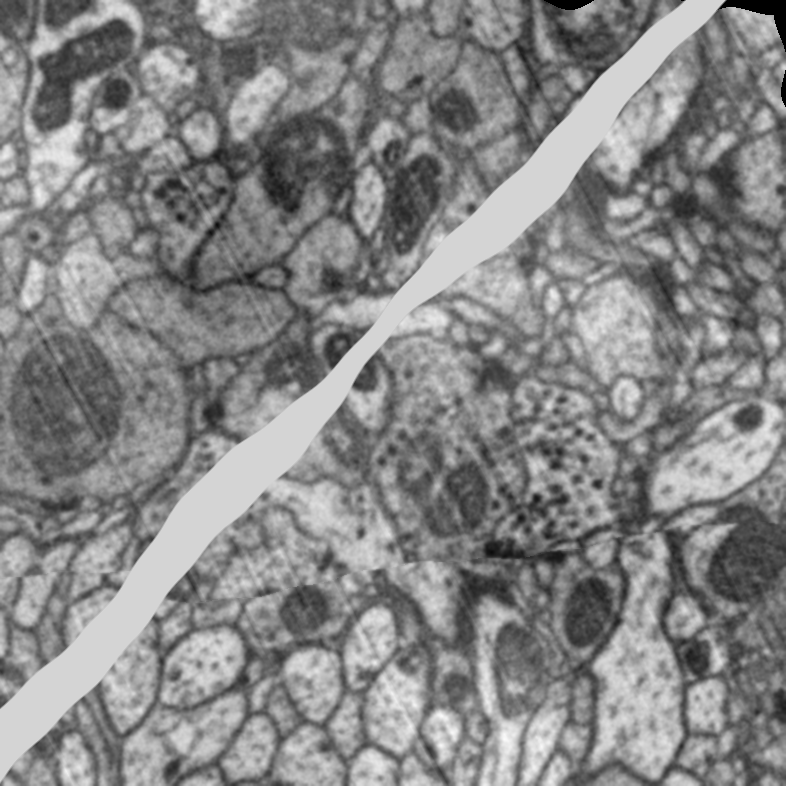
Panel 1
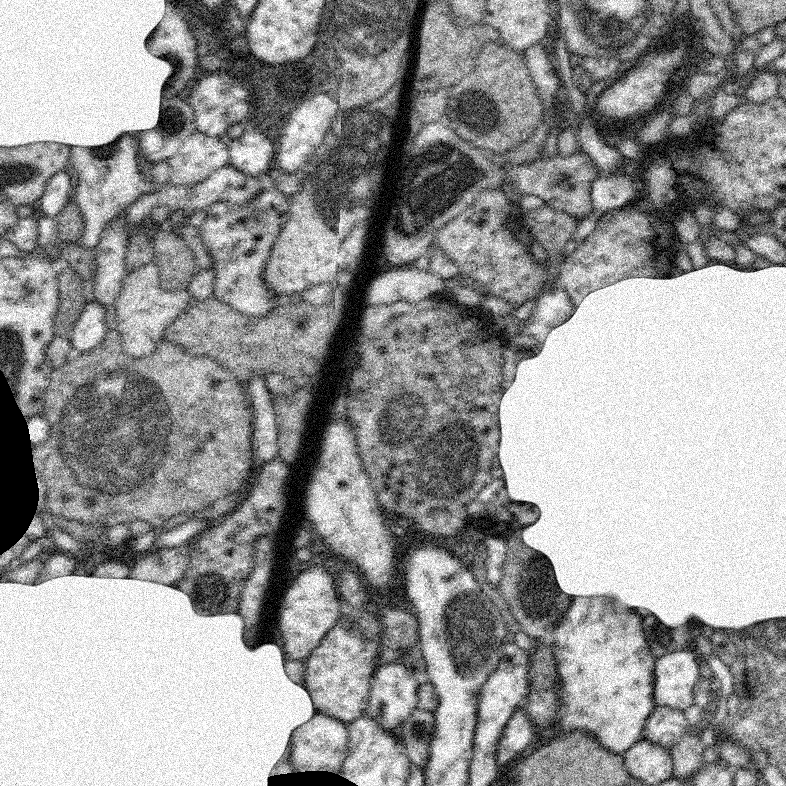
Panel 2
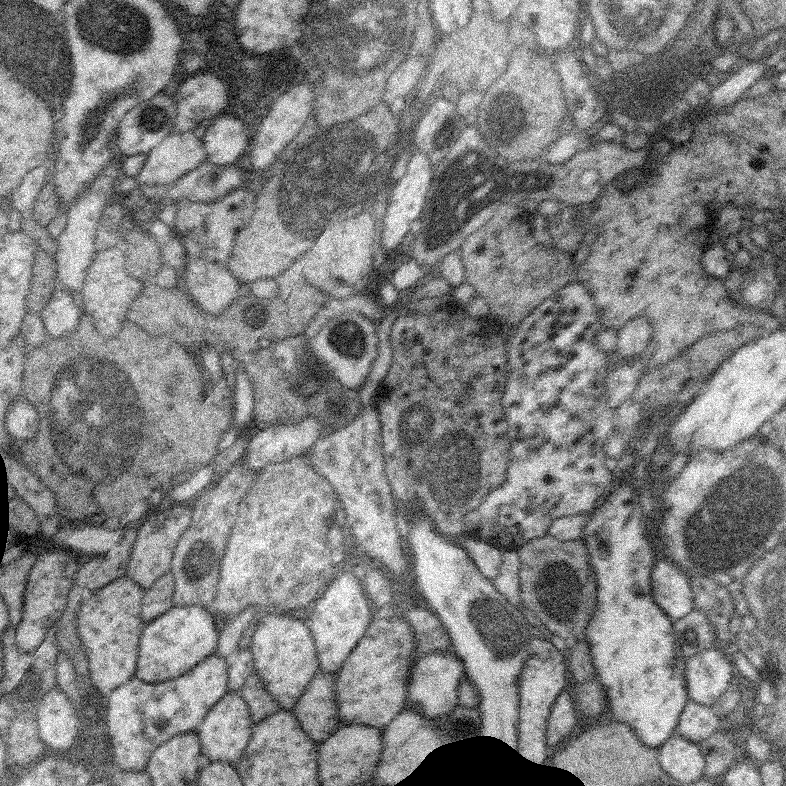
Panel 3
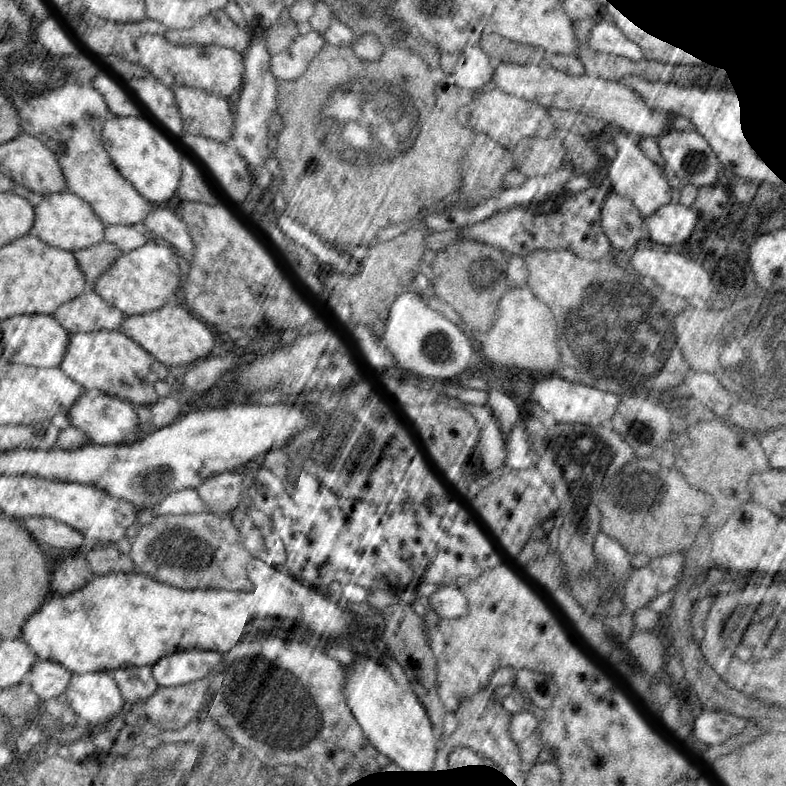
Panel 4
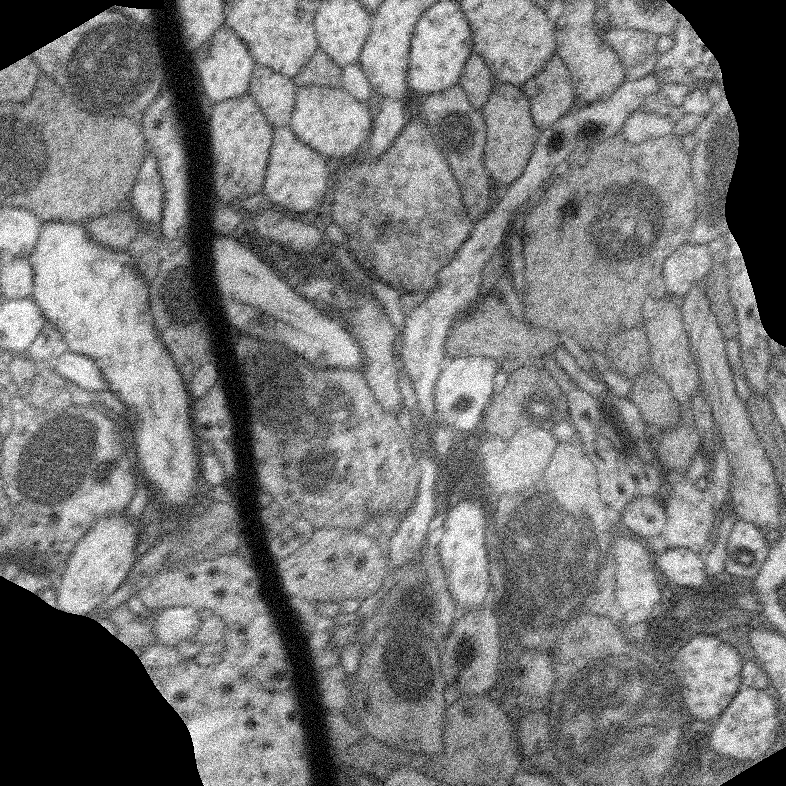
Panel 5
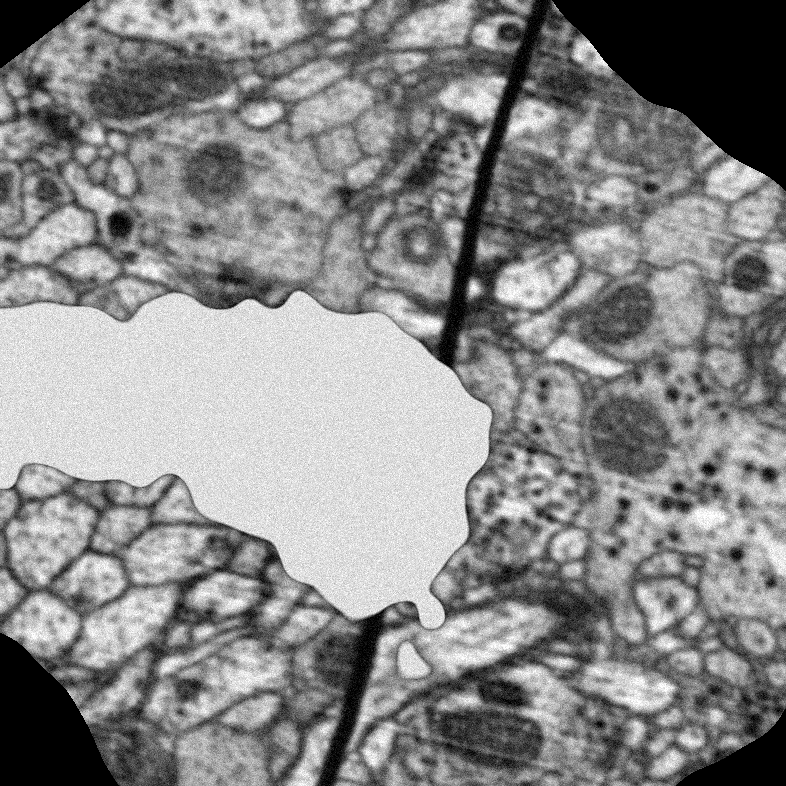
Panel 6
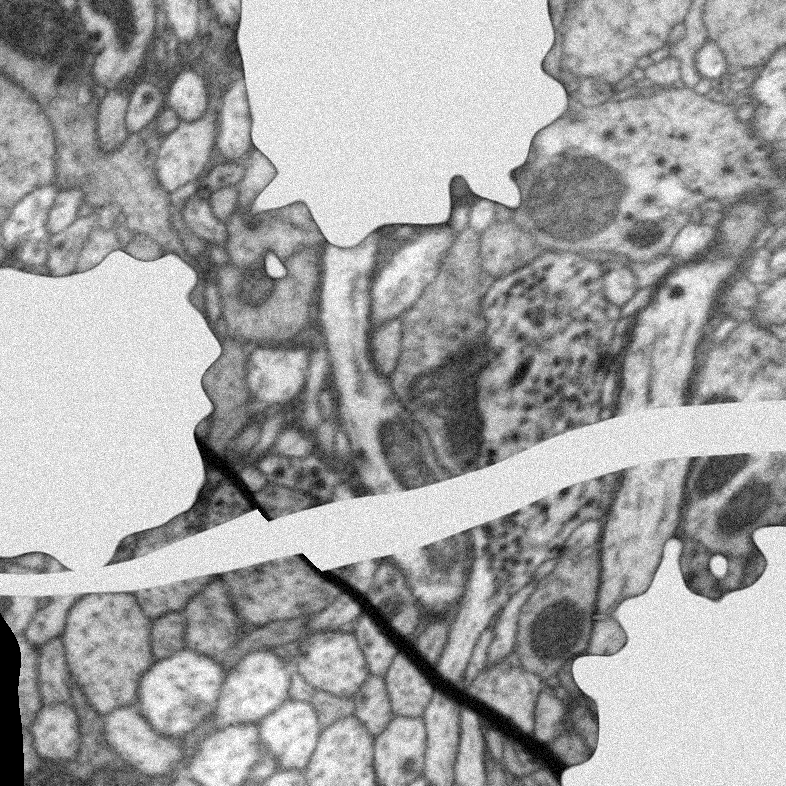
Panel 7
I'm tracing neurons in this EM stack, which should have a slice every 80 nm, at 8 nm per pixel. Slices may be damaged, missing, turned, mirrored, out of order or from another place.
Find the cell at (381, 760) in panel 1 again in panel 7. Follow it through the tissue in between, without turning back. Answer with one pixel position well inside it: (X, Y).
(400, 752)

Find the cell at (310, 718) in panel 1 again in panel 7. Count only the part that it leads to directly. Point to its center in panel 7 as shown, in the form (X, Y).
(332, 661)

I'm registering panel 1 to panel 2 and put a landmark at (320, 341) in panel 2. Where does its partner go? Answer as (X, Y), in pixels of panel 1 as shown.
(264, 319)

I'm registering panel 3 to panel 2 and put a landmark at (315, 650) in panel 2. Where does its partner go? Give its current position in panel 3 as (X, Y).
(344, 664)

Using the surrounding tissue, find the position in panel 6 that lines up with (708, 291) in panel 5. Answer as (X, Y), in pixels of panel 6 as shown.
(279, 74)

